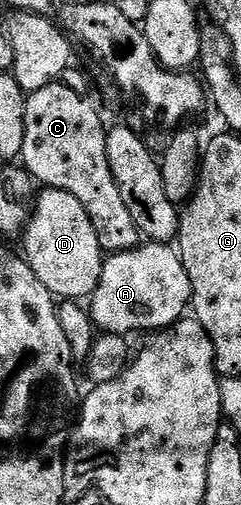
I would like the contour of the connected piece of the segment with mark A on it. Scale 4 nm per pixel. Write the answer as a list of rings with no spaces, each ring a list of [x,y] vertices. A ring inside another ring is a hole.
[[[147,242],[133,250],[112,253],[104,261],[101,280],[89,299],[89,313],[94,325],[103,334],[120,336],[139,334],[142,330],[165,330],[180,321],[190,306],[191,288],[186,268],[178,249],[165,242]]]

